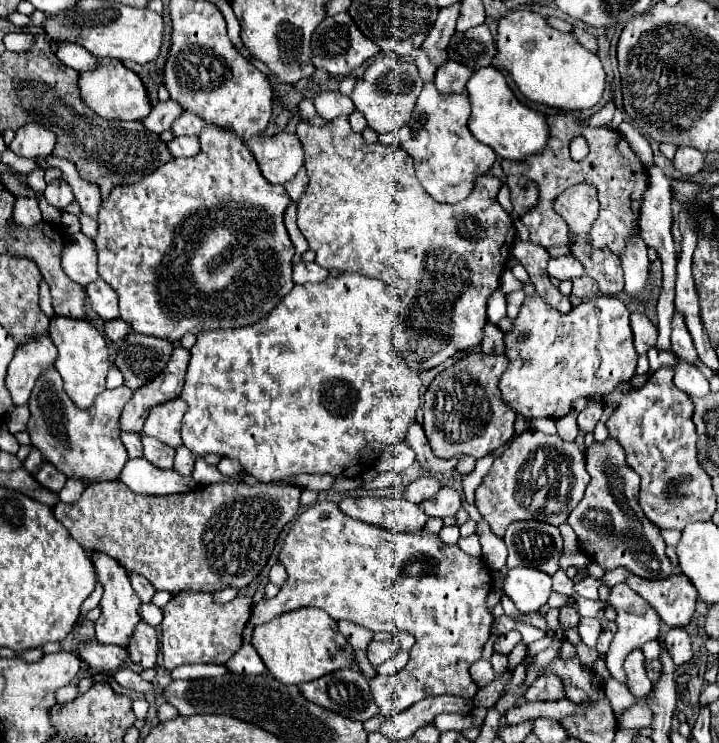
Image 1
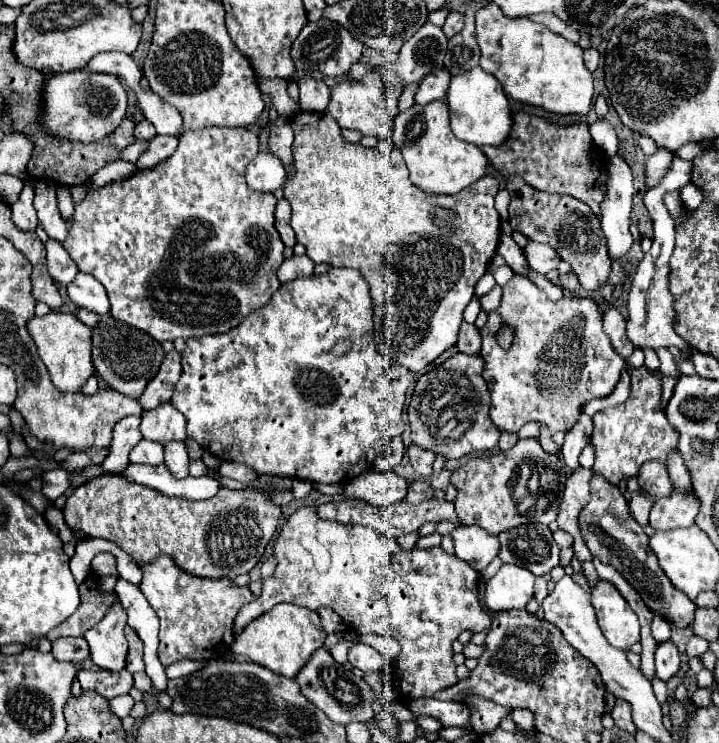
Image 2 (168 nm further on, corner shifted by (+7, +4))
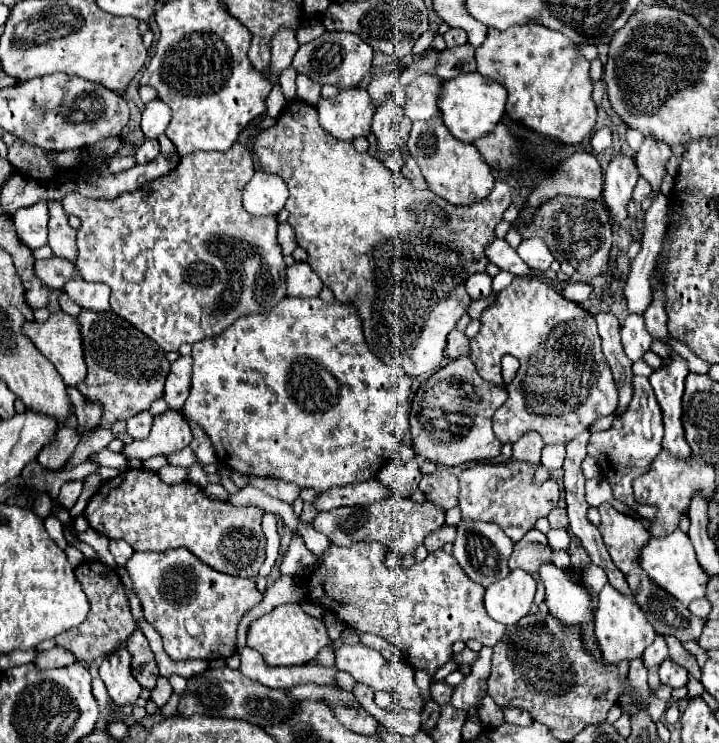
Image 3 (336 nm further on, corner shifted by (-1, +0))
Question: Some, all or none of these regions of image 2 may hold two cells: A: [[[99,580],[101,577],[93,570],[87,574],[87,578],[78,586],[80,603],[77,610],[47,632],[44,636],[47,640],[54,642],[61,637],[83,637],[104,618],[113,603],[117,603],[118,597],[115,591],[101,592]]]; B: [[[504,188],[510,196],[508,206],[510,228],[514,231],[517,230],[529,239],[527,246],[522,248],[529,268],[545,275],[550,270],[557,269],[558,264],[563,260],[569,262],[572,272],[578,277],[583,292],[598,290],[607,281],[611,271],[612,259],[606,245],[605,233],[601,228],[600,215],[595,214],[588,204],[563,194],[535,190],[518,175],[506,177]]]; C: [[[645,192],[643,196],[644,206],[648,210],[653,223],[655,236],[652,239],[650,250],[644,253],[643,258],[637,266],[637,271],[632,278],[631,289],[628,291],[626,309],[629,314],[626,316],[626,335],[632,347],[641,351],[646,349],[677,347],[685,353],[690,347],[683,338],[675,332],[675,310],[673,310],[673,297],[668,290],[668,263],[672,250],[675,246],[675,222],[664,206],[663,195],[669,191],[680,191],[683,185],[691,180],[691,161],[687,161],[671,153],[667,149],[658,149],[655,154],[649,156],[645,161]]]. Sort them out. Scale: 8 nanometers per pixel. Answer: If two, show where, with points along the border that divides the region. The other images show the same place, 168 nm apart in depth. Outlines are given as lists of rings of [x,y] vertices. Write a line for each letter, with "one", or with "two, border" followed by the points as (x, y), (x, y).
A: one
B: two, border (529, 241), (533, 240), (547, 244), (562, 260)
C: two, border (674, 155), (659, 183), (648, 191)

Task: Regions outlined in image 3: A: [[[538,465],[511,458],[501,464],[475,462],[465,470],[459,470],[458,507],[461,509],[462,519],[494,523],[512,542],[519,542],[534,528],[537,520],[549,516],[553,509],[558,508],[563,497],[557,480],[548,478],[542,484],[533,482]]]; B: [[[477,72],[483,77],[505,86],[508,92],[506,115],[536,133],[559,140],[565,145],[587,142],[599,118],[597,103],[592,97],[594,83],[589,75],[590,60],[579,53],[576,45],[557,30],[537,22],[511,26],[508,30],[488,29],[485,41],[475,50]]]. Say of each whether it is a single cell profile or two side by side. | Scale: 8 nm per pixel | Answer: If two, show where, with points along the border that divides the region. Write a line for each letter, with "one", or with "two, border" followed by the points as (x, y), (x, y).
A: one
B: one

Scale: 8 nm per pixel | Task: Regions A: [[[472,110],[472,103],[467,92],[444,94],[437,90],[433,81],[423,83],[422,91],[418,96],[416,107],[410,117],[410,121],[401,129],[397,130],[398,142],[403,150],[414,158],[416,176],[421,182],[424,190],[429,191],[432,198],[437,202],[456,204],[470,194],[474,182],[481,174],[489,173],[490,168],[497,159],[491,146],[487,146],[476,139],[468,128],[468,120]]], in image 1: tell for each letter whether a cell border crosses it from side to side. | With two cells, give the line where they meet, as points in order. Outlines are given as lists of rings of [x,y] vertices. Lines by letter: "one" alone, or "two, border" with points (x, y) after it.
A: one

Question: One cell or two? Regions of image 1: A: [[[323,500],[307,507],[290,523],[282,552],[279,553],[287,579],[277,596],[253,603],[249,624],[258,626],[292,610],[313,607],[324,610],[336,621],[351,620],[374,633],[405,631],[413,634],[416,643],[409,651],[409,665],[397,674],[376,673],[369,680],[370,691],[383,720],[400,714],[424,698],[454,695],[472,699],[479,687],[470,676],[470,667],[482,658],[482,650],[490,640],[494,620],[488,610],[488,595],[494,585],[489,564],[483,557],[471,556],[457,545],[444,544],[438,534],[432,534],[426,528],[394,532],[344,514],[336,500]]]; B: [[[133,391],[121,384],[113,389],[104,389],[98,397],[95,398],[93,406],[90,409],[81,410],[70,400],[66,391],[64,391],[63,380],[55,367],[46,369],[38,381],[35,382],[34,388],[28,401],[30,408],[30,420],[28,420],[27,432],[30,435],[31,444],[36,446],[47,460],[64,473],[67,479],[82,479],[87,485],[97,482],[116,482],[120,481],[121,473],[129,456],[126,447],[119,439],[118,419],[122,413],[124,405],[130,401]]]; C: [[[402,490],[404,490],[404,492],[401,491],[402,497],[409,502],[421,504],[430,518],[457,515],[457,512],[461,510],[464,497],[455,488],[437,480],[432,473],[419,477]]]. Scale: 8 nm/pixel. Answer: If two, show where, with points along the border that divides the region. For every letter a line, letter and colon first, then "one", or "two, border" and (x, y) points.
A: one
B: one
C: two, border (443, 484), (432, 497), (428, 497), (420, 503)

